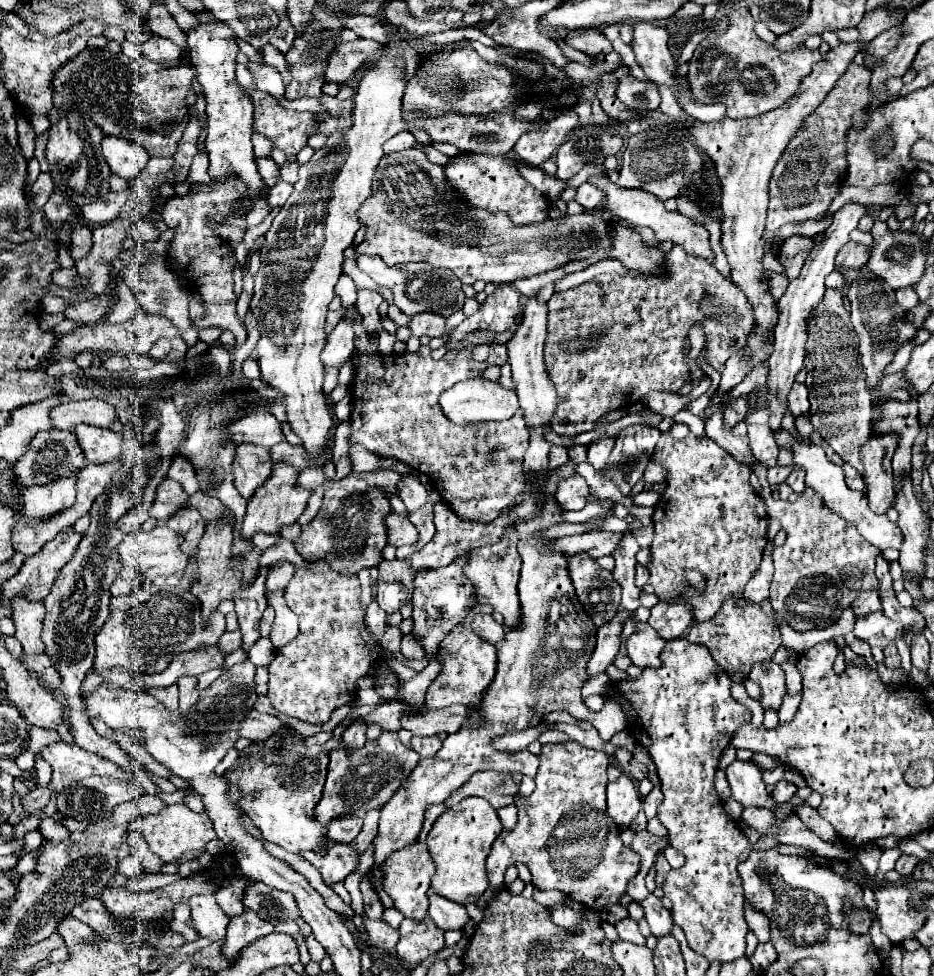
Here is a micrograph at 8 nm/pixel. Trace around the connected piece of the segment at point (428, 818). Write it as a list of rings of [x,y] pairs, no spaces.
[[[437,804],[437,806],[429,806],[427,810],[425,810],[425,822],[423,822],[423,830],[421,830],[421,834],[419,834],[419,838],[417,840],[421,840],[421,842],[425,842],[425,838],[427,838],[427,834],[429,834],[429,830],[431,830],[431,826],[435,824],[435,820],[443,814],[447,810],[447,806],[445,804]]]

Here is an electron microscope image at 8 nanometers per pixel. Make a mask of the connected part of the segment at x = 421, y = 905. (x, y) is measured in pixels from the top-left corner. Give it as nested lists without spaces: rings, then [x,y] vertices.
[[[415,842],[407,848],[393,852],[393,856],[389,856],[381,864],[381,874],[383,874],[383,890],[391,896],[395,908],[399,912],[403,912],[407,918],[423,920],[427,916],[427,908],[429,908],[429,900],[427,900],[429,882],[431,882],[431,876],[435,874],[435,864],[429,856],[427,846],[421,842]]]

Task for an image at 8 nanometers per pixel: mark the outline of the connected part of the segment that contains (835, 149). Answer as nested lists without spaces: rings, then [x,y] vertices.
[[[851,62],[845,76],[841,76],[837,86],[815,108],[815,112],[805,118],[803,126],[789,140],[769,184],[769,232],[779,232],[785,224],[823,220],[827,216],[829,204],[845,182],[845,128],[849,128],[853,112],[865,110],[871,104],[873,96],[869,92],[869,82],[871,70]]]

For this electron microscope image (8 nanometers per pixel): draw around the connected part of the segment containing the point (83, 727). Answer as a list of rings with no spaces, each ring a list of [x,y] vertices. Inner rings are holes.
[[[125,460],[121,470],[115,472],[113,480],[103,490],[103,494],[93,502],[93,506],[89,510],[91,526],[85,532],[75,556],[65,564],[65,568],[61,570],[61,574],[57,576],[57,580],[53,584],[49,596],[45,598],[47,616],[43,622],[41,640],[45,644],[45,654],[53,660],[53,666],[57,668],[57,672],[61,676],[61,686],[53,692],[53,698],[63,706],[63,718],[69,726],[69,732],[75,738],[75,744],[79,748],[91,752],[91,754],[97,754],[105,760],[111,760],[113,764],[125,768],[127,772],[133,772],[135,782],[141,784],[141,788],[147,794],[157,794],[159,788],[149,780],[149,774],[135,770],[131,766],[129,756],[119,746],[115,746],[111,740],[99,736],[93,730],[89,716],[85,716],[85,700],[79,696],[81,682],[83,682],[85,674],[89,672],[89,668],[93,666],[95,636],[103,628],[103,624],[111,618],[109,586],[117,578],[117,552],[115,552],[115,548],[117,548],[119,540],[131,530],[131,524],[129,524],[129,518],[133,512],[131,508],[137,508],[137,516],[141,516],[139,510],[143,510],[141,504],[137,504],[137,482],[135,480],[137,480],[137,474],[133,476],[133,466],[127,464],[127,460]],[[111,502],[123,504],[123,514],[111,512]]]

